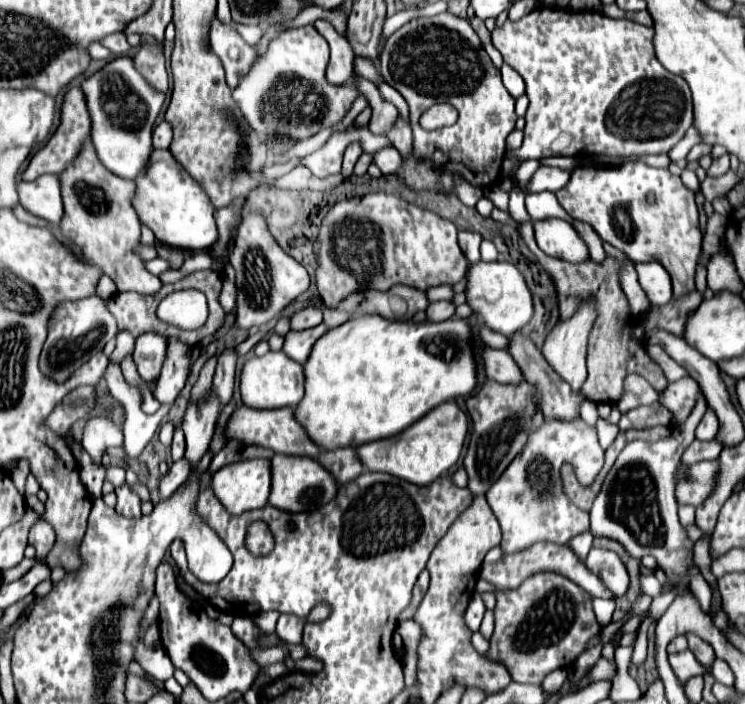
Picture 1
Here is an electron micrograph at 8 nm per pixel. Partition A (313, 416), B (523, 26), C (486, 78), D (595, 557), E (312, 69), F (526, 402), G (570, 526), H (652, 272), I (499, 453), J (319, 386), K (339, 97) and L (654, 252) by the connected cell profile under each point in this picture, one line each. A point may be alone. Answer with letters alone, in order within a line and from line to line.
A J
B
C
D
E K
F I
G
H
L

